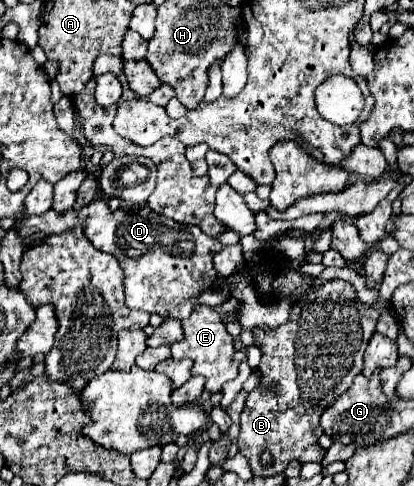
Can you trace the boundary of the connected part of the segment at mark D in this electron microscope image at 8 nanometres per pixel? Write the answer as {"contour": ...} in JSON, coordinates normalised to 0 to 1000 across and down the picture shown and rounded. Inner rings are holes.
{"contour":[[[227,412],[193,432],[169,428],[159,436],[135,436],[121,428],[97,444],[72,444],[53,465],[39,465],[39,473],[58,490],[82,477],[106,477],[121,486],[174,473],[188,461],[198,461],[208,490],[222,494],[237,514],[275,523],[290,535],[290,547],[304,560],[300,601],[309,634],[338,634],[406,654],[415,634],[512,593],[512,572],[527,568],[512,547],[512,519],[536,510],[536,502],[507,486],[493,486],[493,477],[473,465],[435,461],[415,449],[362,436],[357,424],[324,432],[285,428],[271,436],[256,412]]]}

